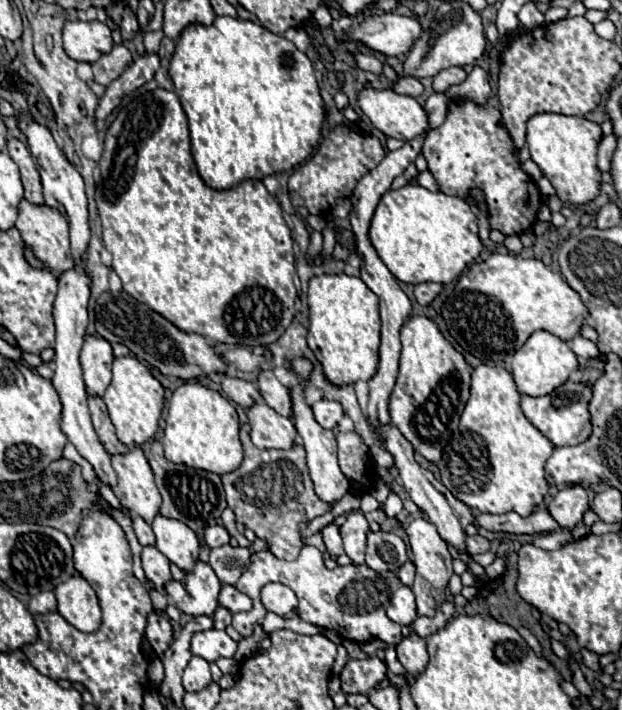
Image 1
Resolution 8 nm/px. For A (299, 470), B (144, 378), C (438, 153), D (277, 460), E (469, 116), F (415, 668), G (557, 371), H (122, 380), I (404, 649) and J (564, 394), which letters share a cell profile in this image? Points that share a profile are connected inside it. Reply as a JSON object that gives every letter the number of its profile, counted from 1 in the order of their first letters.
{"A":1,"B":2,"C":3,"D":1,"E":3,"F":4,"G":5,"H":2,"I":4,"J":6}

